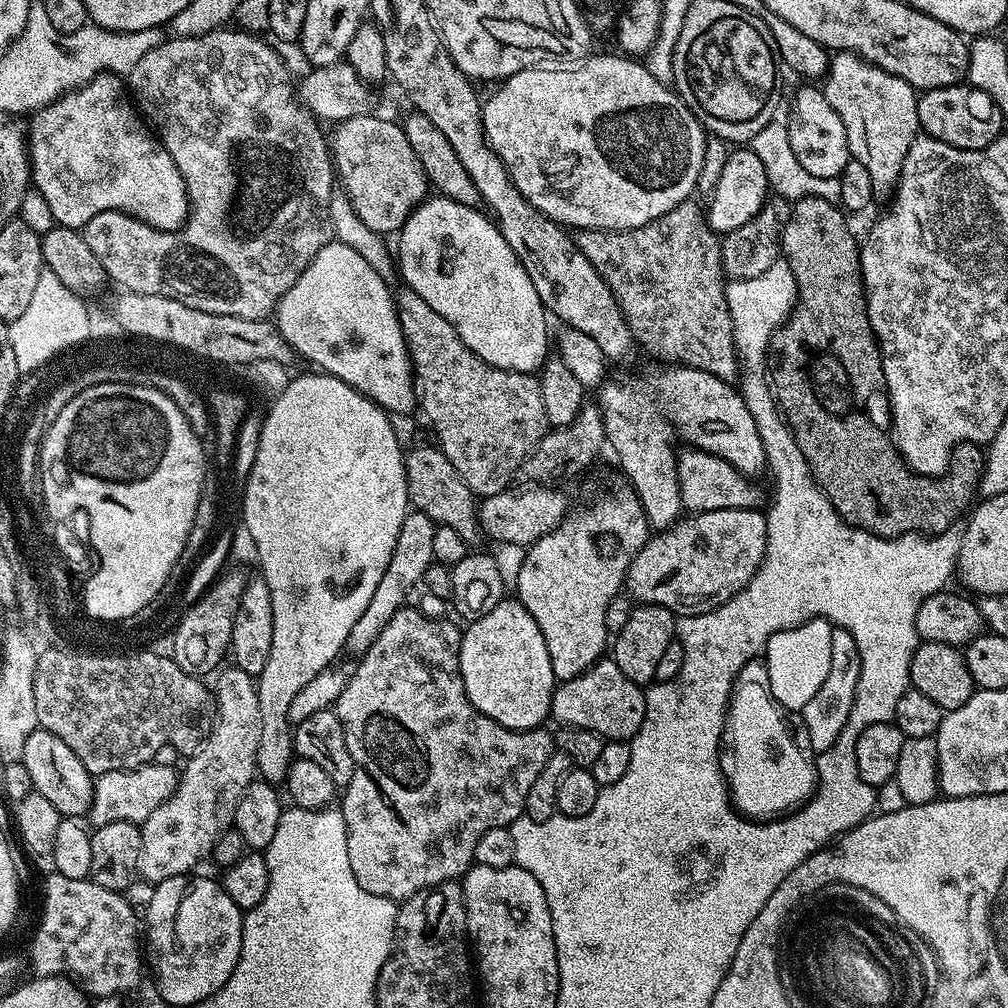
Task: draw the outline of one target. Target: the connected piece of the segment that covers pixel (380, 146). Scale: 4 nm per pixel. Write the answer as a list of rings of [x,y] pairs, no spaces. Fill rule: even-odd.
[[[355,116],[335,125],[330,151],[339,187],[348,196],[358,218],[372,231],[399,233],[408,215],[424,203],[430,192],[428,175],[396,120],[376,116]]]

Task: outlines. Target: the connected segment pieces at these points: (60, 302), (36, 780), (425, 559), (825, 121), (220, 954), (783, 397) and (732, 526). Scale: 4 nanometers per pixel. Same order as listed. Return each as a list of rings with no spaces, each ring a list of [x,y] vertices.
[[[46,270],[38,274],[38,287],[34,289],[26,314],[8,324],[10,346],[14,346],[14,362],[20,362],[17,369],[24,372],[40,369],[56,349],[84,337],[85,332],[88,332],[84,309],[81,303],[69,296],[67,287],[58,283],[58,277],[54,273]]]
[[[38,726],[26,738],[23,763],[27,773],[30,774],[30,782],[34,791],[42,794],[42,798],[47,798],[54,805],[54,810],[60,812],[61,817],[87,817],[92,805],[94,776],[88,772],[77,754],[74,754],[61,738]]]
[[[415,510],[409,511],[402,522],[402,530],[398,530],[398,542],[394,542],[394,554],[390,554],[390,563],[386,565],[386,574],[378,582],[374,589],[374,595],[370,598],[370,606],[362,610],[362,618],[354,622],[354,630],[350,630],[350,638],[346,645],[350,653],[362,654],[382,634],[386,622],[394,618],[396,611],[405,607],[408,595],[412,587],[419,585],[426,574],[426,570],[434,563],[434,530],[438,527],[426,514]]]
[[[804,86],[796,92],[792,100],[792,109],[786,115],[790,150],[794,150],[794,158],[802,162],[802,170],[810,170],[814,178],[827,180],[839,177],[840,171],[846,167],[850,159],[846,130],[842,126],[842,118],[834,114],[830,102],[826,102],[823,91],[816,86]]]
[[[185,874],[182,876],[171,876],[166,878],[161,884],[155,885],[151,889],[152,897],[148,900],[148,944],[146,940],[146,960],[152,963],[152,972],[156,975],[156,988],[159,999],[163,1000],[165,1005],[172,1006],[194,1006],[199,1000],[205,1000],[210,994],[217,992],[220,987],[230,978],[230,974],[234,970],[234,966],[240,957],[240,947],[242,946],[242,926],[244,925],[244,912],[234,902],[234,898],[230,898],[230,894],[226,894],[223,883],[211,880],[208,876],[196,876],[197,874]]]
[[[804,196],[791,205],[792,213],[782,224],[780,247],[783,259],[794,274],[796,304],[788,319],[772,333],[770,384],[776,403],[810,466],[812,479],[828,495],[828,501],[841,518],[853,526],[859,525],[877,536],[889,538],[905,532],[947,532],[977,499],[985,453],[979,444],[959,444],[952,450],[952,461],[943,476],[920,476],[904,463],[893,437],[868,420],[875,412],[888,408],[884,367],[868,317],[864,277],[860,274],[861,245],[858,240],[856,244],[855,234],[848,229],[849,217],[832,202],[826,196]]]
[[[719,508],[688,514],[672,527],[657,531],[636,552],[628,567],[626,588],[640,604],[669,608],[677,617],[701,616],[737,596],[751,582],[767,545],[768,518],[763,511]]]

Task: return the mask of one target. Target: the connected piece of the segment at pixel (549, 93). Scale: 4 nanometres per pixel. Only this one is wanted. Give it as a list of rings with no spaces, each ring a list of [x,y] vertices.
[[[624,54],[596,55],[589,55],[571,66],[537,66],[518,70],[513,76],[509,76],[497,87],[500,89],[489,100],[483,101],[484,133],[492,149],[500,155],[500,161],[506,166],[508,179],[514,182],[514,186],[518,186],[520,193],[532,206],[542,215],[555,220],[557,224],[567,226],[572,230],[623,230],[646,226],[662,214],[674,210],[674,206],[678,206],[693,195],[692,191],[695,190],[696,183],[700,180],[700,171],[704,168],[706,129],[679,95],[669,85],[660,82],[639,59],[629,58]]]

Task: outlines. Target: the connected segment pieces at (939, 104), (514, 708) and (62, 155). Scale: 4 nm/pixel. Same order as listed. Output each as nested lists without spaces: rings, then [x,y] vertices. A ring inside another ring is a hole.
[[[968,82],[947,84],[941,88],[929,88],[919,93],[918,122],[923,135],[946,142],[955,148],[982,150],[990,146],[1005,131],[1006,118],[995,104],[994,98]]]
[[[505,598],[486,614],[476,617],[463,629],[460,637],[460,673],[466,694],[472,705],[486,718],[498,722],[504,728],[515,732],[527,732],[530,728],[541,727],[549,719],[552,710],[552,693],[558,683],[550,666],[550,650],[546,650],[546,638],[538,630],[538,622],[515,598]]]
[[[101,74],[95,76],[87,84],[82,84],[78,88],[72,89],[71,92],[64,93],[59,100],[56,100],[53,104],[47,104],[45,108],[39,109],[31,117],[31,120],[33,119],[32,133],[29,131],[26,136],[26,147],[30,157],[30,180],[35,191],[41,192],[46,198],[46,202],[50,206],[52,219],[61,228],[83,229],[84,224],[90,222],[90,218],[94,218],[94,214],[102,214],[103,212],[127,212],[128,215],[135,216],[136,219],[152,228],[161,228],[163,232],[178,231],[184,225],[184,221],[188,219],[190,201],[188,199],[188,187],[184,184],[182,174],[178,170],[174,158],[170,158],[170,154],[159,139],[154,138],[153,133],[143,123],[140,123],[141,125],[136,124],[137,113],[126,95],[125,88],[125,81],[121,77],[115,74]]]

